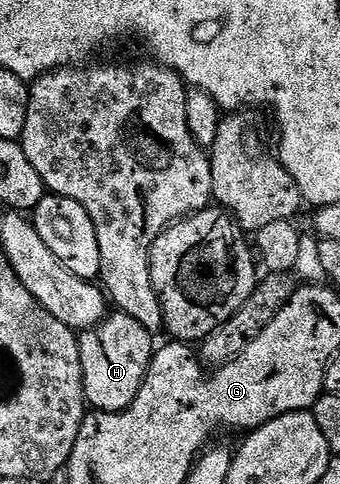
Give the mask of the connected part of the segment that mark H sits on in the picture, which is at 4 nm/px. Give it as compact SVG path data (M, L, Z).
M114 312L90 330L81 331L78 347L87 407L104 414L128 409L132 400L136 400L146 379L150 361L154 359L155 335L148 333L144 324L132 320L132 316Z

